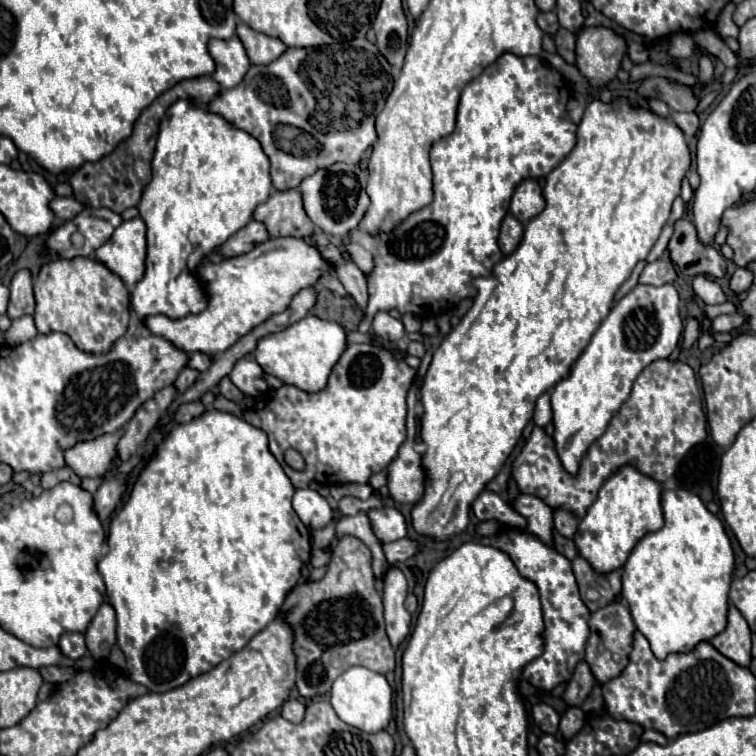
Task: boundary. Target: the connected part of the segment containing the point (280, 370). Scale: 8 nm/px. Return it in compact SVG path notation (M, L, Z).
M306 315L298 323L288 325L278 333L262 337L252 355L256 363L264 369L264 373L278 377L286 385L296 385L302 391L314 393L326 387L328 375L344 349L346 349L346 331L338 323Z

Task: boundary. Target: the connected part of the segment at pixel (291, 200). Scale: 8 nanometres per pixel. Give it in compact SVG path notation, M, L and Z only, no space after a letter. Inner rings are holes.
M298 189L272 191L268 201L256 207L254 219L264 223L270 237L308 237L314 231Z

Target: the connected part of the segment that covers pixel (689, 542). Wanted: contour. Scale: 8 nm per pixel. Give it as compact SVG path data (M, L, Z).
M662 491L664 527L644 535L632 549L624 573L622 573L622 597L630 607L636 629L650 641L650 649L658 659L668 653L692 651L700 641L710 641L714 635L724 631L728 613L728 589L734 571L734 553L724 525L712 515L702 499L688 491Z

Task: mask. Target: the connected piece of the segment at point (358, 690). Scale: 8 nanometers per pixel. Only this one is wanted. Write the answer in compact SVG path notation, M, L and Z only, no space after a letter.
M350 667L332 683L330 705L344 723L366 733L378 733L386 729L392 719L392 689L384 675L366 667Z

